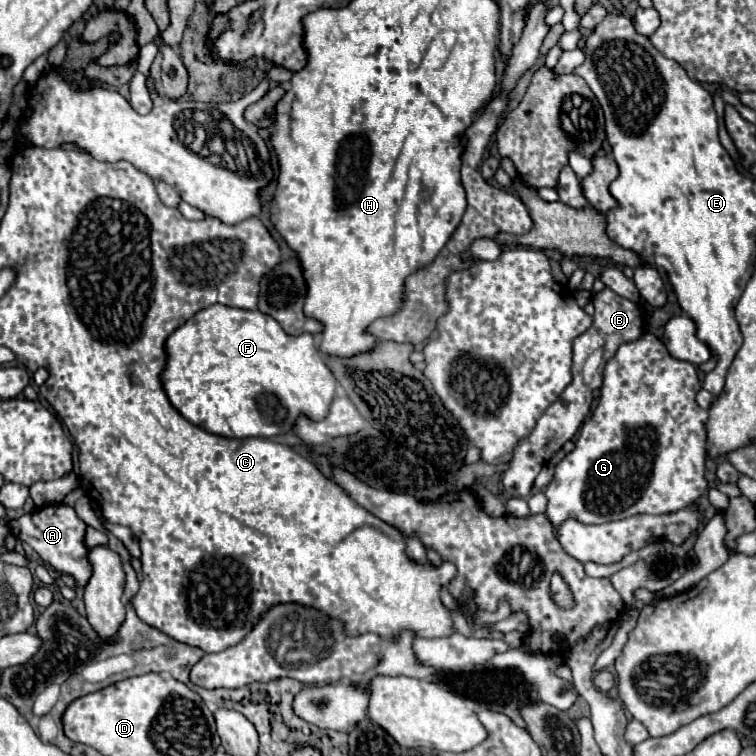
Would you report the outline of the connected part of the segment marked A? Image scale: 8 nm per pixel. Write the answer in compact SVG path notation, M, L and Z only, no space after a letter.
M64 503L46 505L46 507L38 507L32 513L24 513L18 519L6 519L4 523L16 539L26 541L46 563L54 565L56 571L72 575L78 589L86 587L86 583L92 575L92 569L88 563L88 549L82 543L86 523L76 515L76 511L72 507L68 507Z

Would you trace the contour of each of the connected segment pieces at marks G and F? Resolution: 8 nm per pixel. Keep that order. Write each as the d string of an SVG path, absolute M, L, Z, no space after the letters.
M644 331L640 335L640 339L620 345L616 355L604 367L604 385L602 385L602 395L600 395L598 407L594 409L590 419L582 423L580 435L576 439L576 449L556 465L554 479L546 487L546 497L548 497L546 517L550 519L550 523L556 529L560 527L560 523L564 523L564 519L576 519L584 525L596 525L596 523L626 519L626 517L632 517L632 515L638 515L638 513L650 513L650 515L672 513L672 511L678 511L682 507L692 505L702 495L702 491L706 489L706 477L704 477L704 469L706 469L706 431L704 431L704 423L708 419L708 413L706 413L706 409L700 409L698 403L694 401L698 389L700 389L700 379L698 379L696 367L688 361L678 361L672 355L668 355L666 345L656 335Z
M210 305L198 311L182 327L178 327L164 345L166 365L162 371L162 385L174 409L178 409L190 423L222 437L272 437L290 433L296 417L306 413L318 421L328 415L334 397L336 379L316 349L312 333L288 335L276 319L258 309L238 309L226 305Z

